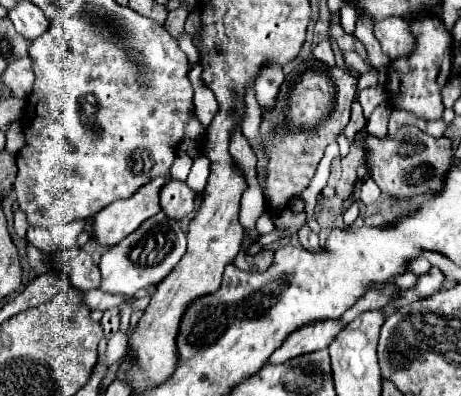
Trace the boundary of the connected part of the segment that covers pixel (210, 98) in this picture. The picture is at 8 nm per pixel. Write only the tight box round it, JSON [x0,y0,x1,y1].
[189,59,219,127]

